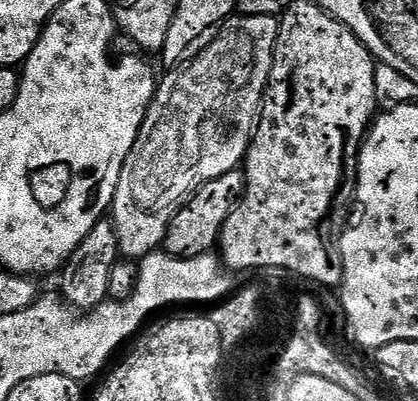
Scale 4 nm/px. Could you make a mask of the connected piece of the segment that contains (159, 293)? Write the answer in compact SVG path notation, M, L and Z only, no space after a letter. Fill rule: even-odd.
M165 251L152 252L141 258L138 265L137 285L133 297L125 306L126 321L130 325L138 325L165 305L190 305L193 301L221 302L231 292L229 276L231 274L214 255L185 258L171 257Z

